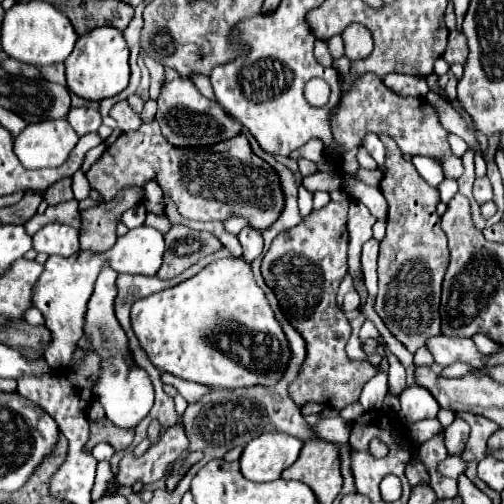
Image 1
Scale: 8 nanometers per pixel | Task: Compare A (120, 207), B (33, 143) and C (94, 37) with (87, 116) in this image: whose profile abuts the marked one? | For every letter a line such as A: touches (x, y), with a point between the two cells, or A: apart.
A: apart
B: touches (72, 128)
C: touches (82, 97)

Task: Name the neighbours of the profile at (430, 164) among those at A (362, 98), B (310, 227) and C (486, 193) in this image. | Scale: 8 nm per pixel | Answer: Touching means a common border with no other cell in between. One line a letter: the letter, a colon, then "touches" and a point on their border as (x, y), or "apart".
A: touches (436, 158)
B: apart
C: apart

